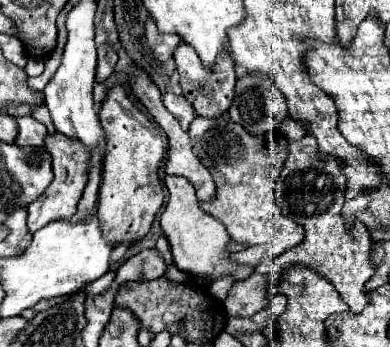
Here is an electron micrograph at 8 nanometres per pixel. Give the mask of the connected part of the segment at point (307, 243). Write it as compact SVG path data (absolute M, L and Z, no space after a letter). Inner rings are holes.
M309 134L303 140L291 142L285 168L275 182L275 200L283 214L287 214L291 220L305 228L305 240L297 248L271 260L269 274L251 274L247 280L233 284L225 300L227 314L253 316L255 312L265 308L268 305L267 286L273 290L281 274L295 264L303 264L317 272L321 278L329 280L353 314L359 314L369 306L369 294L365 292L365 284L373 276L371 236L361 222L355 222L351 230L345 226L341 216L343 196L345 176L341 172L341 164L333 156L321 154L317 148L317 140ZM261 286L263 290L259 289Z

